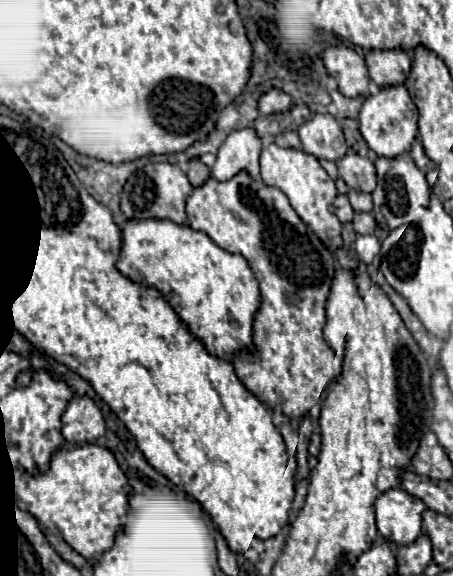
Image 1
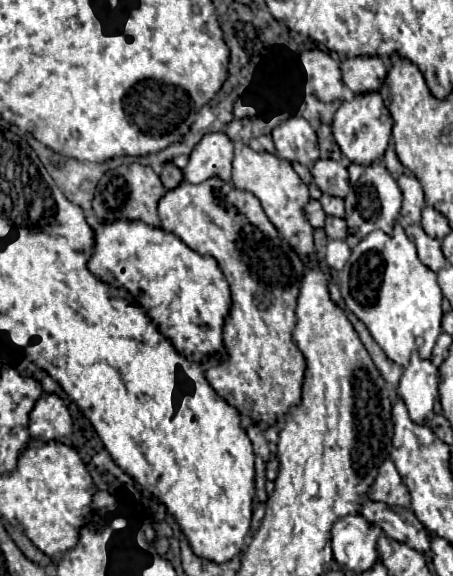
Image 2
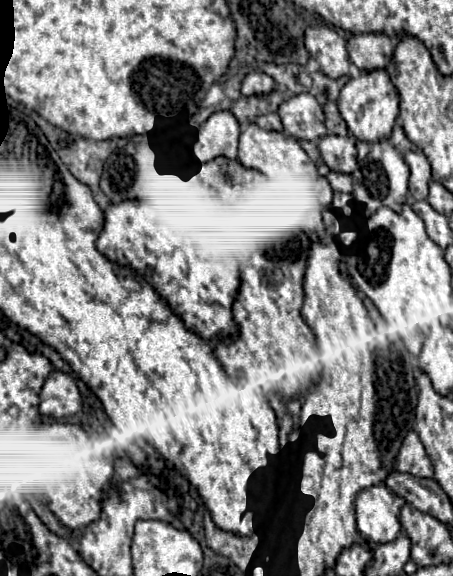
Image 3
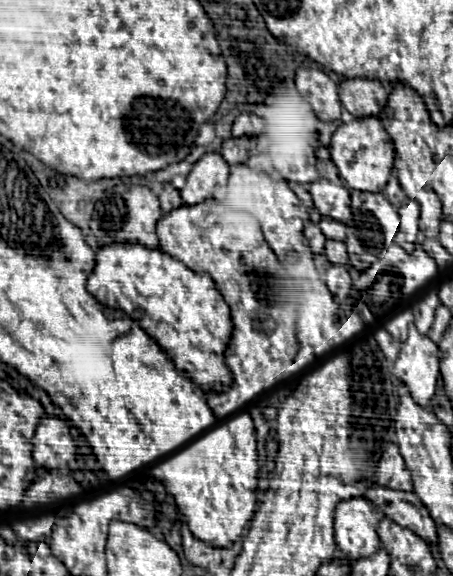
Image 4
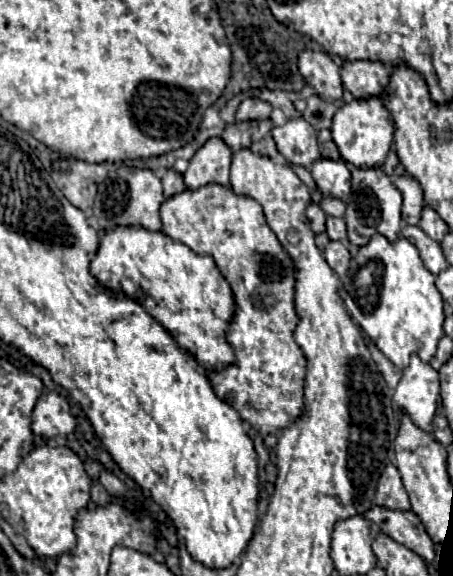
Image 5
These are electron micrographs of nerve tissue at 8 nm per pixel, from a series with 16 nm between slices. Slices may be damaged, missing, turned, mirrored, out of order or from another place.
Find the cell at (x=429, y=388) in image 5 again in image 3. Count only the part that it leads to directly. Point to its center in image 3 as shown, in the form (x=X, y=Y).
(x=440, y=356)

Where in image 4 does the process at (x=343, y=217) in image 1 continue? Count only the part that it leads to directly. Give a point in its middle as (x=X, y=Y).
(x=315, y=236)

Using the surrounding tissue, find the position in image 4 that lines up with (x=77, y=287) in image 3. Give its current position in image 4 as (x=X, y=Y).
(x=66, y=327)

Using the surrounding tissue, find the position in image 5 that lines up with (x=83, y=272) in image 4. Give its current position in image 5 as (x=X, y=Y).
(x=86, y=254)

